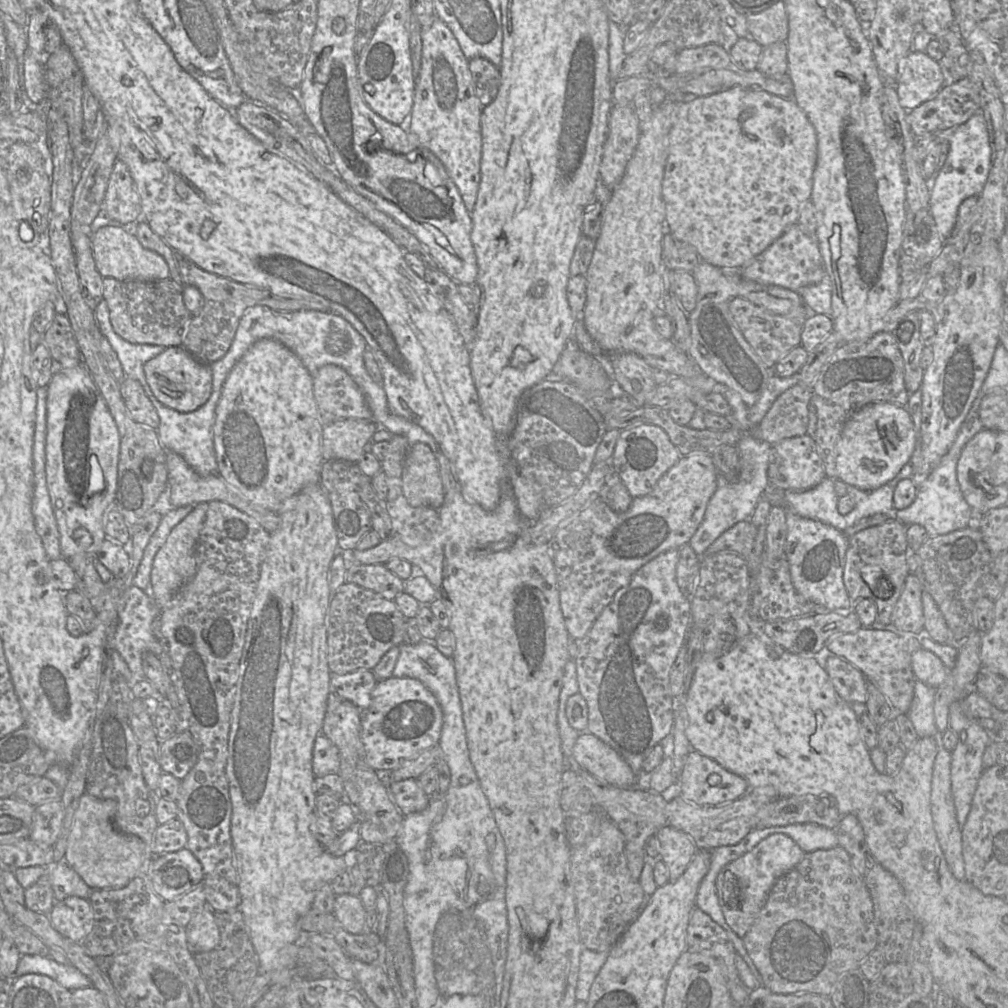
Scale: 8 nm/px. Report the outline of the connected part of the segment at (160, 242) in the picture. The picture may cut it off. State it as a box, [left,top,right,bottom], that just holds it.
[121,221,184,286]

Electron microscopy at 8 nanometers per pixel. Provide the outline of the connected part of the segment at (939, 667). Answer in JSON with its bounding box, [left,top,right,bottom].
[912,647,950,689]

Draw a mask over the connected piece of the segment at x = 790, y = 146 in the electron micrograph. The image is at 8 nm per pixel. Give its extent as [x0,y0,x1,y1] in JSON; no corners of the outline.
[662,86,817,269]

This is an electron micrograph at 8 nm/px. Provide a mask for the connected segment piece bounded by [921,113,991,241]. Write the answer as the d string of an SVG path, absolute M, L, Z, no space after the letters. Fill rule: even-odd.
M980 113L971 116L965 123L935 134L931 154L921 163L921 172L930 184L929 207L937 231L945 241L952 233L958 214L959 205L971 196L978 196L987 180L991 164L991 147L985 120ZM936 139L947 139L948 153L942 167L936 173L940 155L940 143ZM925 159L927 161L925 162Z

